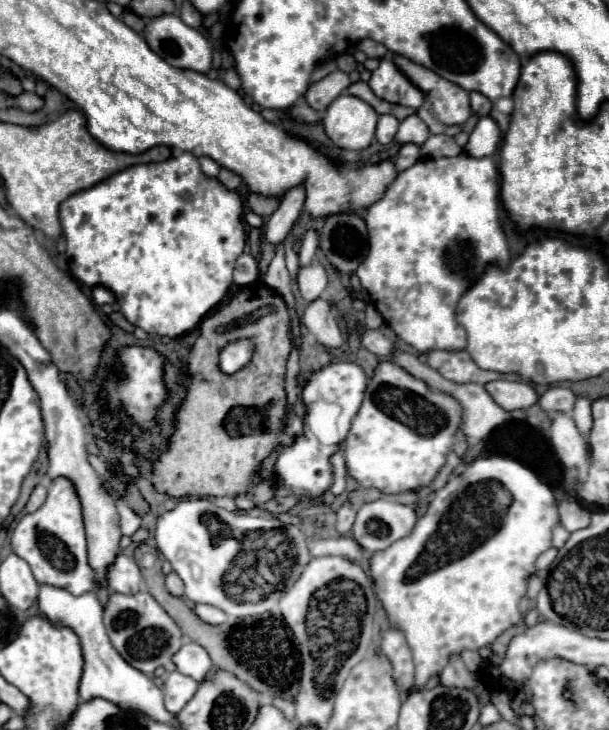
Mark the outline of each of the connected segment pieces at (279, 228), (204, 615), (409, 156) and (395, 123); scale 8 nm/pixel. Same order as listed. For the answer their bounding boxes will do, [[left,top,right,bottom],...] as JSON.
[[263,188,305,246],[193,604,227,624],[395,144,421,172],[375,114,399,144]]

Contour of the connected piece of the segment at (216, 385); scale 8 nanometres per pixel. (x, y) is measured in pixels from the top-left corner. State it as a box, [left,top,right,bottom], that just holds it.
[151,282,293,498]

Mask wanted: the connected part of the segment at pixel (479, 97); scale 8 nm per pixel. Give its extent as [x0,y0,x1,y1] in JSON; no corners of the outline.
[471,92,493,116]

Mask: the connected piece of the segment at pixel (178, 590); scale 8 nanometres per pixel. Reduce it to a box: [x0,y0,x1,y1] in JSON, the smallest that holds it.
[165,574,183,598]

